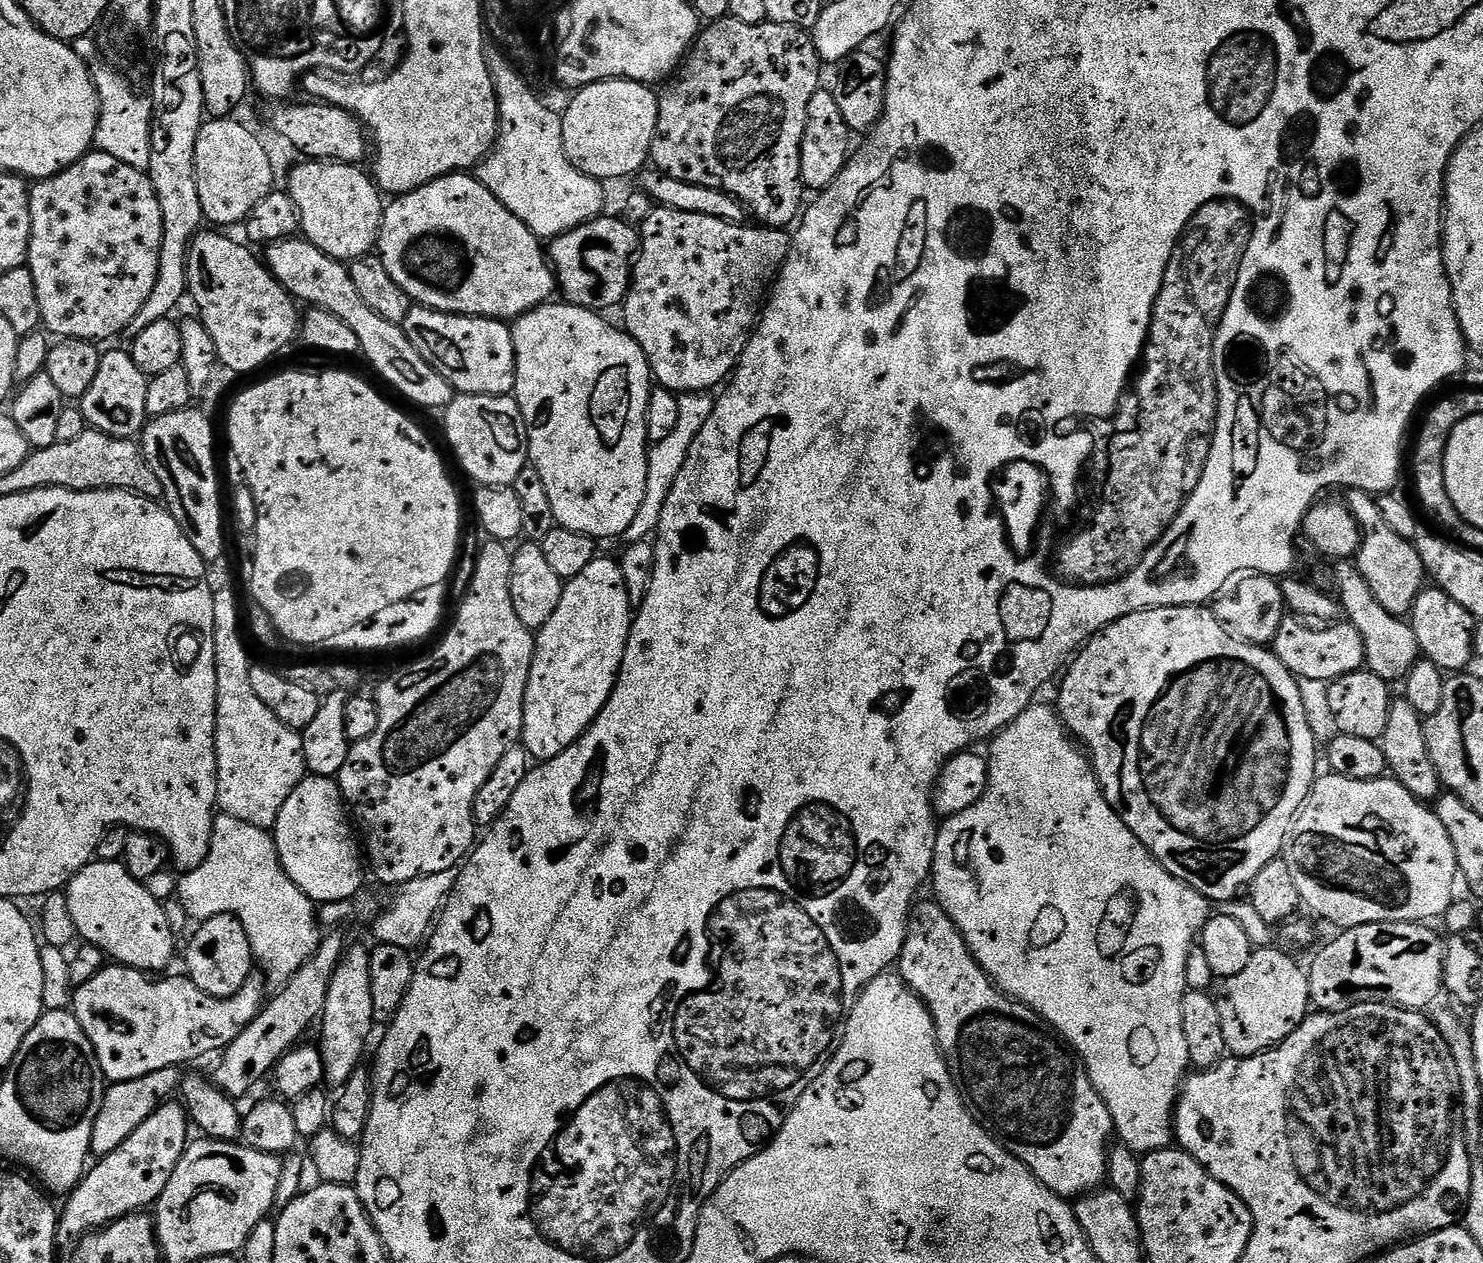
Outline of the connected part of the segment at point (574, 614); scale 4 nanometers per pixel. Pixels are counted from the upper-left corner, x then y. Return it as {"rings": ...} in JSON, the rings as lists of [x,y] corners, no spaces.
{"rings":[[[597,558],[586,566],[586,570],[582,570],[582,574],[565,583],[558,610],[554,610],[554,614],[550,614],[550,622],[535,633],[536,649],[526,686],[522,737],[524,749],[532,755],[533,761],[553,760],[580,739],[598,718],[616,685],[633,619],[634,609],[626,594],[626,578],[622,578],[622,570],[615,559]]]}

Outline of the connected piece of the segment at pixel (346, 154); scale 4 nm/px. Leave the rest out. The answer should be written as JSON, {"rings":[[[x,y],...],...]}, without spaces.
{"rings":[[[284,102],[269,114],[268,120],[272,128],[293,148],[301,152],[301,157],[308,160],[322,160],[333,164],[363,165],[364,155],[369,155],[370,140],[366,135],[364,123],[353,114],[333,104],[323,102],[307,102],[308,104],[292,104]]]}

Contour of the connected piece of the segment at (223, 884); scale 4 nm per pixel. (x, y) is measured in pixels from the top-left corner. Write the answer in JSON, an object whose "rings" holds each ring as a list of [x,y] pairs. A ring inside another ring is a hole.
{"rings":[[[217,815],[212,823],[210,850],[202,862],[192,872],[185,872],[179,877],[180,885],[176,892],[180,895],[180,904],[192,922],[209,920],[218,914],[236,916],[250,938],[253,961],[258,965],[265,981],[269,985],[283,986],[288,979],[308,961],[318,950],[322,939],[322,925],[318,919],[317,905],[286,874],[280,864],[280,854],[276,849],[271,831],[250,826],[250,822],[242,822],[233,816]]]}

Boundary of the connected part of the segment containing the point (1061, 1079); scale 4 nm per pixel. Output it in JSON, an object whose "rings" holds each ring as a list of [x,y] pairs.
{"rings":[[[932,898],[922,900],[913,903],[912,910],[908,913],[908,929],[906,930],[904,945],[900,951],[898,974],[904,979],[908,989],[915,992],[924,1001],[928,1011],[931,1012],[932,1020],[936,1023],[936,1041],[940,1044],[940,1053],[944,1055],[944,1060],[947,1062],[952,1076],[956,1079],[956,1087],[959,1088],[965,1104],[968,1105],[969,1112],[979,1120],[983,1128],[990,1129],[992,1135],[999,1140],[1001,1146],[1007,1152],[1019,1158],[1054,1194],[1065,1198],[1079,1198],[1099,1189],[1106,1180],[1108,1153],[1110,1151],[1108,1139],[1113,1139],[1114,1125],[1110,1110],[1106,1106],[1106,1102],[1102,1102],[1098,1090],[1094,1090],[1094,1086],[1088,1077],[1088,1071],[1084,1069],[1084,1064],[1080,1057],[1062,1039],[1060,1033],[1047,1024],[1034,1010],[1030,1010],[1024,1004],[1018,1003],[1017,1000],[1013,1000],[1011,996],[1001,992],[993,984],[992,979],[984,970],[983,963],[973,958],[972,951],[966,946],[958,926],[954,926],[954,922],[946,914],[946,910],[940,903]]]}

